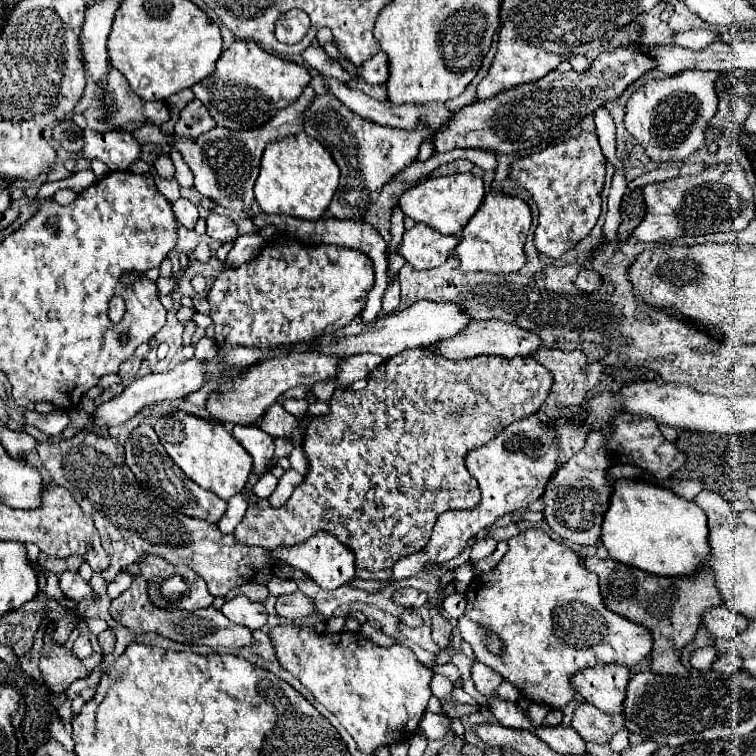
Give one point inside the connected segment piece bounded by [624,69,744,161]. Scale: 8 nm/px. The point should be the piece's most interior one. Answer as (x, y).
(670, 116)

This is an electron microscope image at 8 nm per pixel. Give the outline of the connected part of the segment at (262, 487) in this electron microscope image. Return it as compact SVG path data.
M266 471L260 479L258 479L258 483L252 487L252 493L256 495L256 497L262 497L262 499L268 499L270 495L272 495L272 491L276 489L276 477L270 473L270 471Z

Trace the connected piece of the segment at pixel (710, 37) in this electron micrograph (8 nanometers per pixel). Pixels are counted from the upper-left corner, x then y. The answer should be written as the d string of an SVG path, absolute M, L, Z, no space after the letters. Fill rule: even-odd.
M692 29L692 31L674 33L674 43L682 45L682 47L690 47L690 49L700 49L700 47L708 45L710 41L718 41L718 37L714 31L706 31L706 29Z

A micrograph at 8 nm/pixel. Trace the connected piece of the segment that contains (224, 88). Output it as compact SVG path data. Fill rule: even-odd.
M234 41L222 51L216 61L216 71L192 87L196 99L200 99L216 125L230 129L262 127L276 111L294 103L304 87L310 83L306 67L292 61L284 61L276 55L262 51L254 41Z

